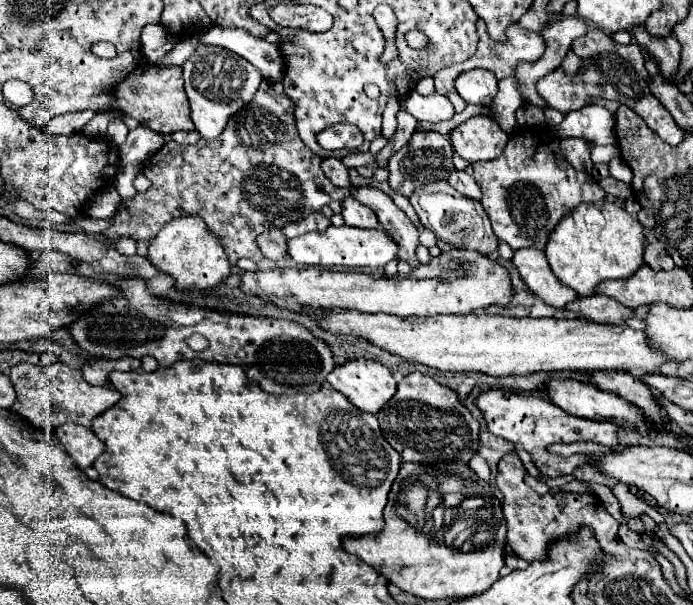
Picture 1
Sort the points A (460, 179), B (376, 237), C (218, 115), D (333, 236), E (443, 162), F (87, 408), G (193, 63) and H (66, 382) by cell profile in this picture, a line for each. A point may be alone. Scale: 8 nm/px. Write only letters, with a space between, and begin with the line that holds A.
A
B D
C G
E
F H

